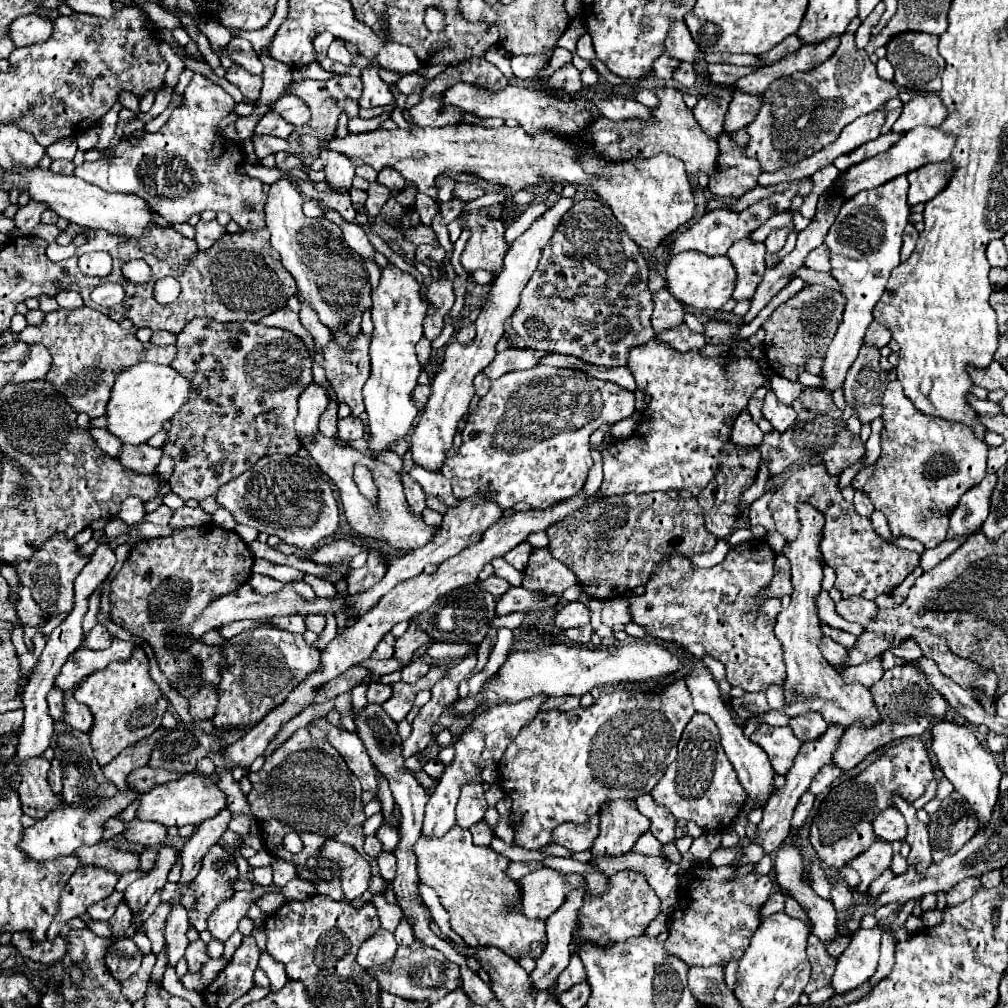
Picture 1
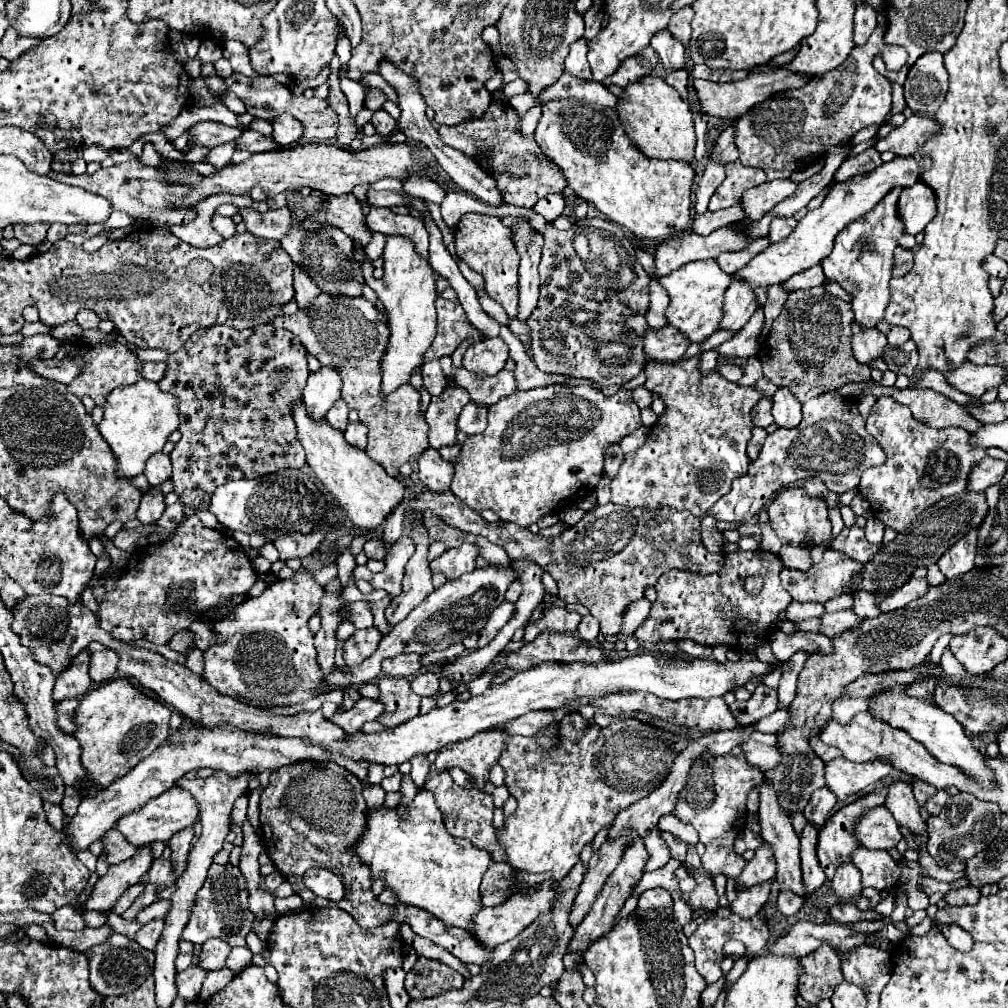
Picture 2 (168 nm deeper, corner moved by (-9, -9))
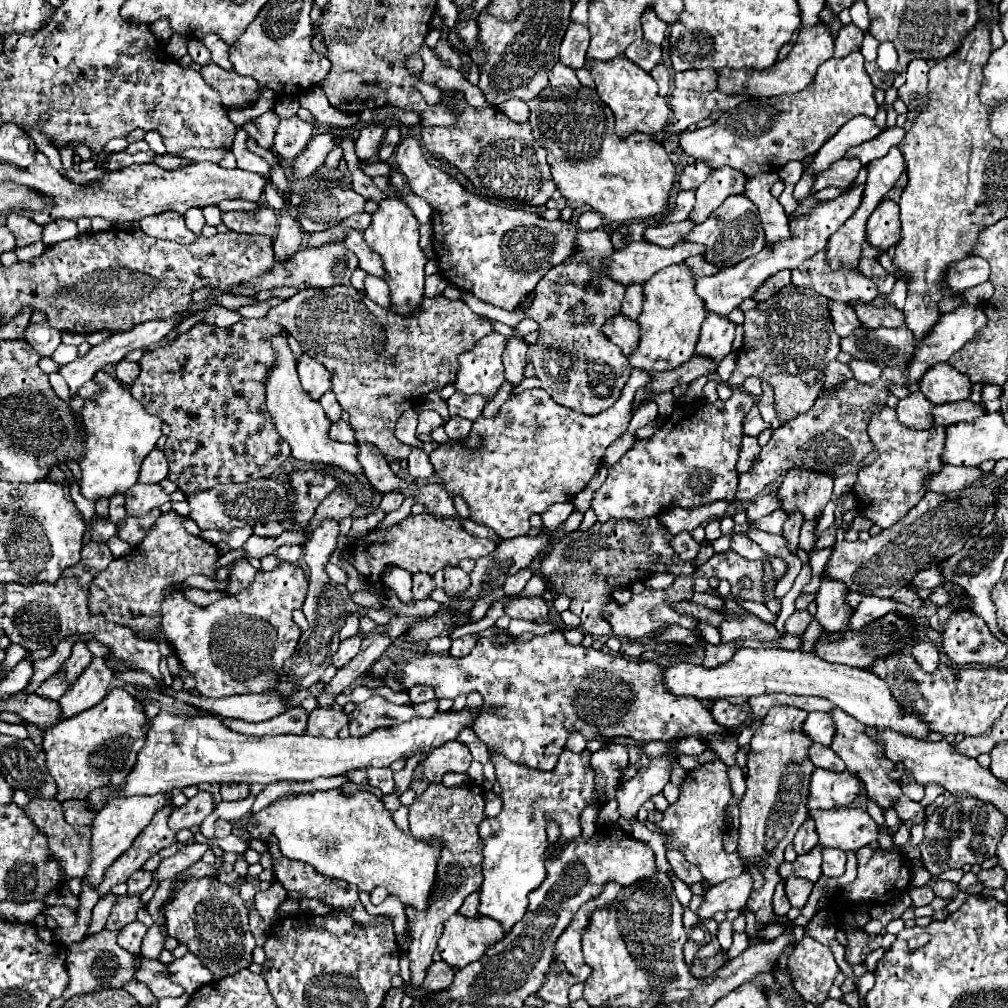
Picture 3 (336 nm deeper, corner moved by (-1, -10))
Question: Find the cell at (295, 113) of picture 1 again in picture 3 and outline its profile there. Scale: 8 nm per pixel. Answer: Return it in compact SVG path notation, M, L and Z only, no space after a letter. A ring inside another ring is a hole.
M267 111L261 117L241 125L241 129L247 131L247 137L251 137L259 147L269 149L273 145L273 135L275 135L277 123L279 123L277 115L273 111Z

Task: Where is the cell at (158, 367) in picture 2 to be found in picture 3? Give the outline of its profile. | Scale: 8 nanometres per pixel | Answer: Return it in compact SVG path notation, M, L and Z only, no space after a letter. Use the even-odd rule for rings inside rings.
M121 359L115 367L115 377L125 385L125 387L131 387L133 381L137 379L139 375L139 365L137 363L129 363L125 359Z

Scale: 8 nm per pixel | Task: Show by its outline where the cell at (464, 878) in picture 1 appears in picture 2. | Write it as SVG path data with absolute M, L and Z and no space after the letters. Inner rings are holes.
M419 790L407 816L399 816L397 810L387 808L371 810L367 832L355 846L355 852L361 862L371 868L371 880L385 872L385 886L397 892L401 904L431 912L447 928L459 926L473 930L473 912L483 908L479 890L481 878L493 858L489 852L475 848L469 840L455 838L445 830L431 792Z

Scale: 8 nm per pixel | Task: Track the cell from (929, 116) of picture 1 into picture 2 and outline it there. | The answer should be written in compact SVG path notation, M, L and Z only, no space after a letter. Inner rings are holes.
M909 116L899 128L891 130L883 140L877 142L877 150L885 152L891 150L897 156L911 156L925 144L929 136L935 136L937 130L937 120L935 118L925 118L925 116Z

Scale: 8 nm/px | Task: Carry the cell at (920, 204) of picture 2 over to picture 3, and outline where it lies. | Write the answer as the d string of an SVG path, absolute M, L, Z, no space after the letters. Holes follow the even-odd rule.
M881 203L867 221L867 243L885 253L889 247L897 245L901 239L901 221L897 213L897 203Z

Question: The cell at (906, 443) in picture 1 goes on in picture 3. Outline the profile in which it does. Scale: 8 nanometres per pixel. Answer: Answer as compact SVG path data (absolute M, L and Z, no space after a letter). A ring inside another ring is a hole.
M883 407L881 411L873 413L869 421L869 437L879 451L879 457L873 465L861 469L855 493L859 497L859 511L871 519L881 529L895 525L899 519L903 519L925 495L923 477L927 473L937 473L941 463L941 451L945 443L945 427L935 429L909 429L897 421L897 415L891 407Z

